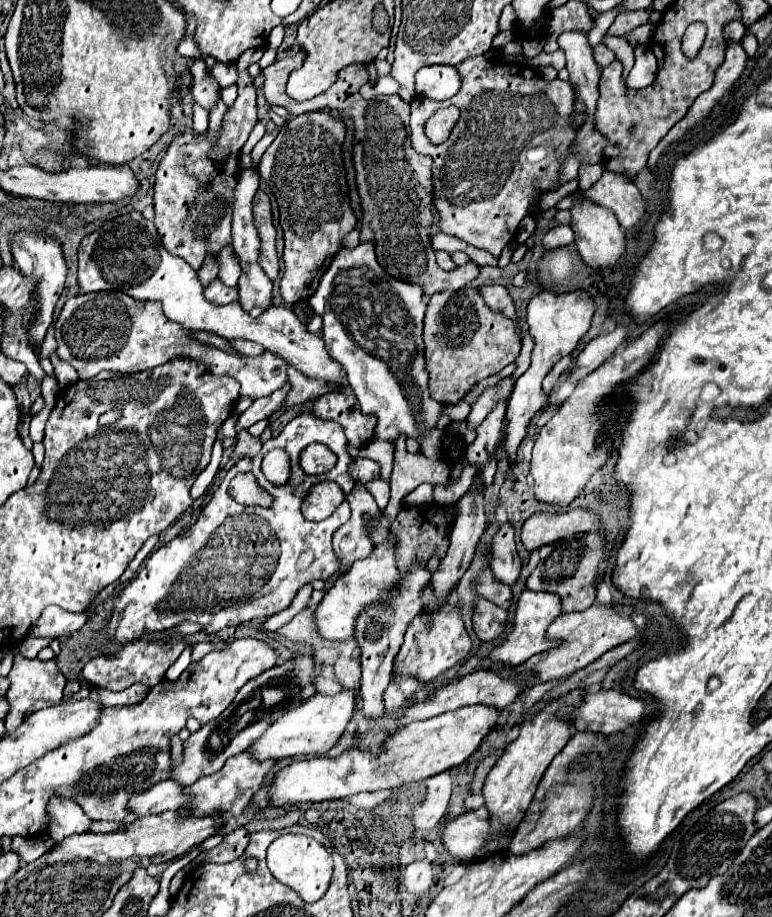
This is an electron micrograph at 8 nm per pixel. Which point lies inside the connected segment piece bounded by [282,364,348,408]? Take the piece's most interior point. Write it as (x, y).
(301, 389)

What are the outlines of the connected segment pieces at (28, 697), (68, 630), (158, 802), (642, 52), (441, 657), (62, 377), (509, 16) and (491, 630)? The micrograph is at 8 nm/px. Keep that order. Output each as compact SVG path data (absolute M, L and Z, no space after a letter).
M16 652L14 658L14 666L8 674L8 678L12 680L12 686L6 694L8 702L10 702L10 714L6 716L4 724L6 724L6 732L14 732L16 726L20 726L20 722L24 720L24 712L36 704L36 702L60 702L62 700L62 692L66 686L66 678L64 674L56 668L56 662L42 662L42 660L28 660L24 656L20 656L20 652Z
M48 606L40 620L30 630L30 636L50 636L50 638L62 638L66 634L72 634L80 630L88 620L88 610L82 614L70 614L70 618L64 618L64 610L58 606Z
M164 780L152 786L150 790L132 796L126 808L136 816L152 816L152 814L162 814L166 810L178 810L184 802L188 802L182 790L184 788L180 788L178 782Z
M642 44L634 50L636 54L636 62L634 62L634 68L630 70L628 78L626 78L626 86L628 88L634 88L634 90L640 90L644 86L650 86L654 82L654 76L656 76L656 58L650 58L650 50Z
M446 604L432 616L418 614L412 620L412 624L406 630L400 654L394 660L394 672L396 676L416 676L420 682L428 682L434 680L438 674L446 672L448 668L452 668L454 664L462 662L470 652L470 648L472 642L468 638L464 622L460 620L458 608Z
M56 353L50 356L50 361L54 366L55 376L61 389L66 389L78 381L79 377L76 370L67 362L59 359Z
M508 4L508 6L502 10L502 16L500 16L500 30L510 30L514 24L516 24L516 12L514 12L514 8Z
M476 598L474 602L474 614L472 614L472 626L480 640L490 642L498 634L502 634L506 626L506 610L498 608L496 604L488 602L486 598Z

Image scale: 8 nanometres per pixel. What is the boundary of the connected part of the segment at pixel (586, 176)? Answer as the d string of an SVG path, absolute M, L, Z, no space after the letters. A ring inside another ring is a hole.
M582 164L578 170L580 190L588 190L604 172L604 164Z

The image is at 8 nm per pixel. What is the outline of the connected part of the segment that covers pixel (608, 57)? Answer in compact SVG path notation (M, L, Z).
M598 42L598 44L594 46L594 58L596 58L596 64L598 64L600 68L604 68L604 66L608 66L610 62L614 62L614 60L616 60L614 52L612 52L612 50L608 50L604 42Z

